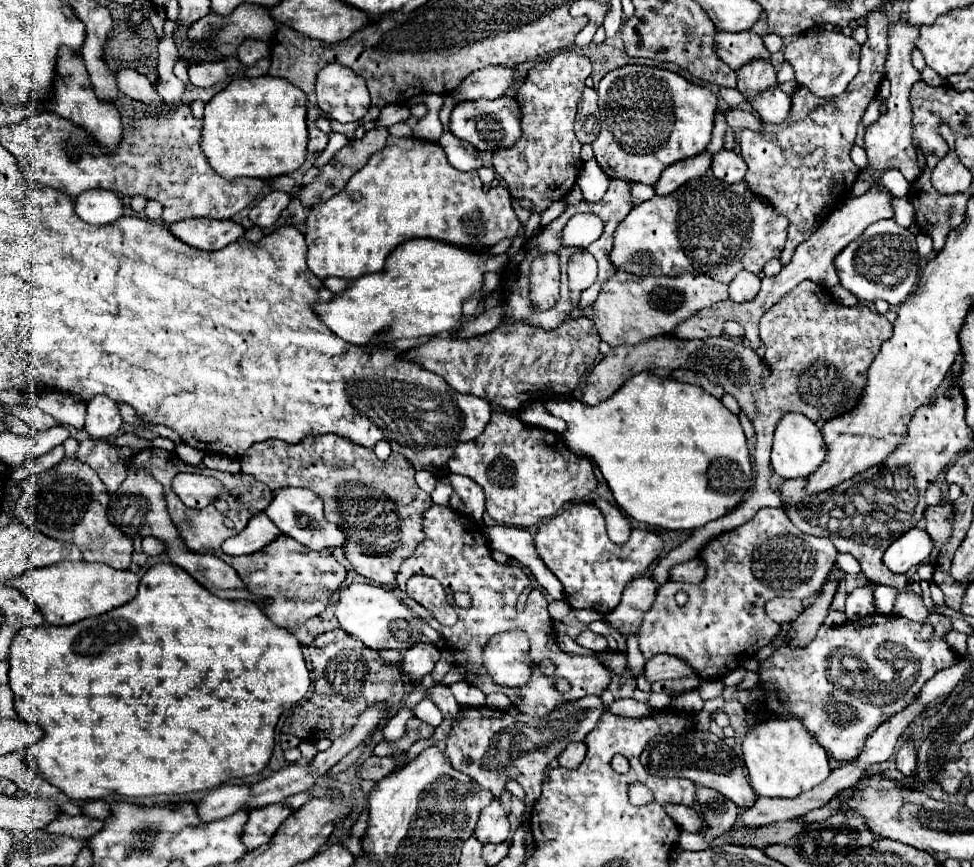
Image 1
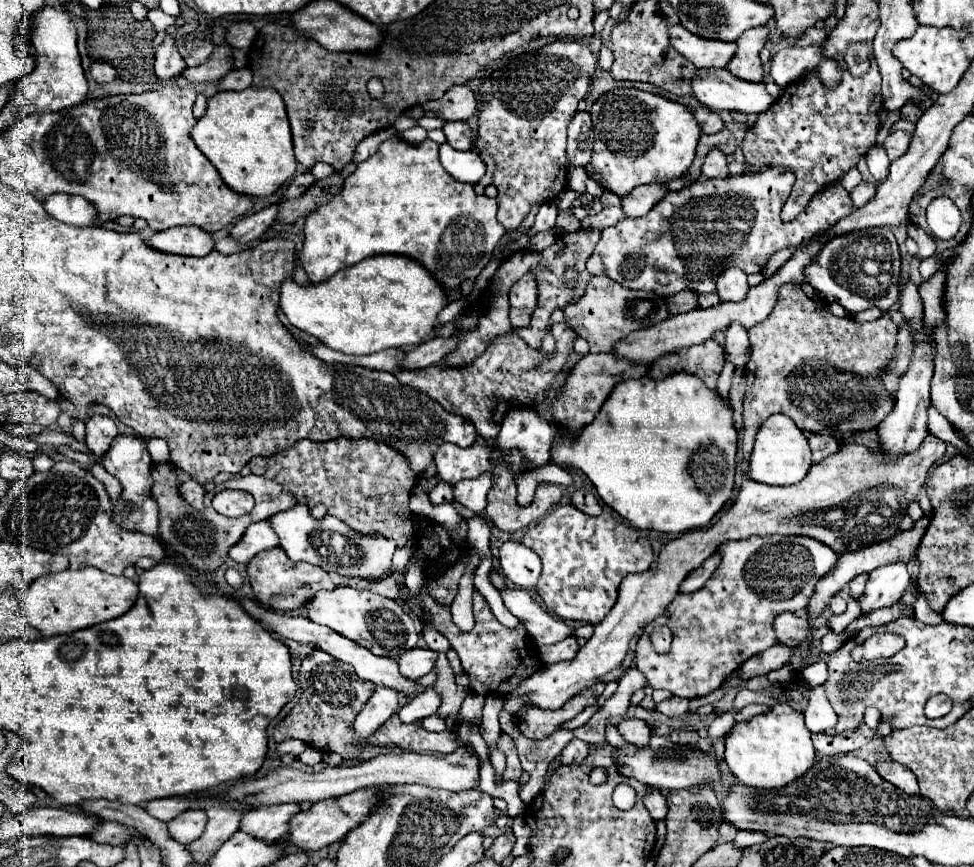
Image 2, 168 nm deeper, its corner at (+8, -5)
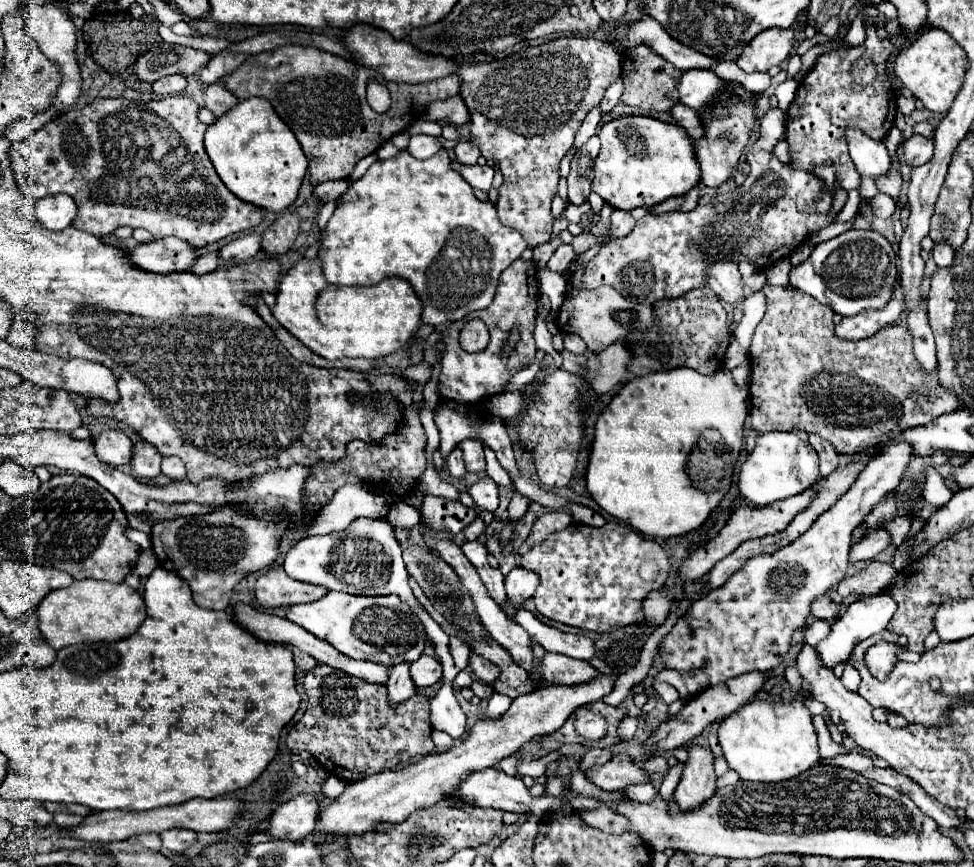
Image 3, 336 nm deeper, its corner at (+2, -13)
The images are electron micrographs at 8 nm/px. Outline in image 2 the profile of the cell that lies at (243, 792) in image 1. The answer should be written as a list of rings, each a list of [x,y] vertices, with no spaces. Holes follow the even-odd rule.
[[[187,810],[177,818],[173,818],[171,822],[167,822],[167,828],[173,840],[187,846],[203,834],[205,824],[207,824],[205,810]]]

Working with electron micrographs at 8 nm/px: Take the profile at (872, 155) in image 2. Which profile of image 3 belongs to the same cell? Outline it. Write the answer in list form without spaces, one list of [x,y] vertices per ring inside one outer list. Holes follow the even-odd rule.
[[[847,130],[847,142],[849,154],[863,176],[859,194],[863,199],[872,199],[879,193],[873,176],[883,176],[891,168],[891,156],[883,142],[875,142],[869,136],[859,134],[859,130]]]

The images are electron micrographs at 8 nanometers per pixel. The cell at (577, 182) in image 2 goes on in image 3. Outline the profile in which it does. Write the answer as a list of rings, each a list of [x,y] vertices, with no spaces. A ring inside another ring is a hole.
[[[585,200],[585,202],[583,202],[583,204],[579,204],[579,206],[569,204],[569,206],[567,206],[565,216],[567,216],[567,220],[569,220],[569,222],[581,222],[581,220],[583,220],[583,216],[585,216],[585,214],[589,214],[589,212],[591,212],[591,206],[589,206],[589,202]]]

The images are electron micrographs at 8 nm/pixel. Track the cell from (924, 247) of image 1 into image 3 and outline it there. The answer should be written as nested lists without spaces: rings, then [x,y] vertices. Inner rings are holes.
[[[935,244],[931,250],[931,256],[937,266],[951,266],[953,264],[953,250],[949,244]]]

